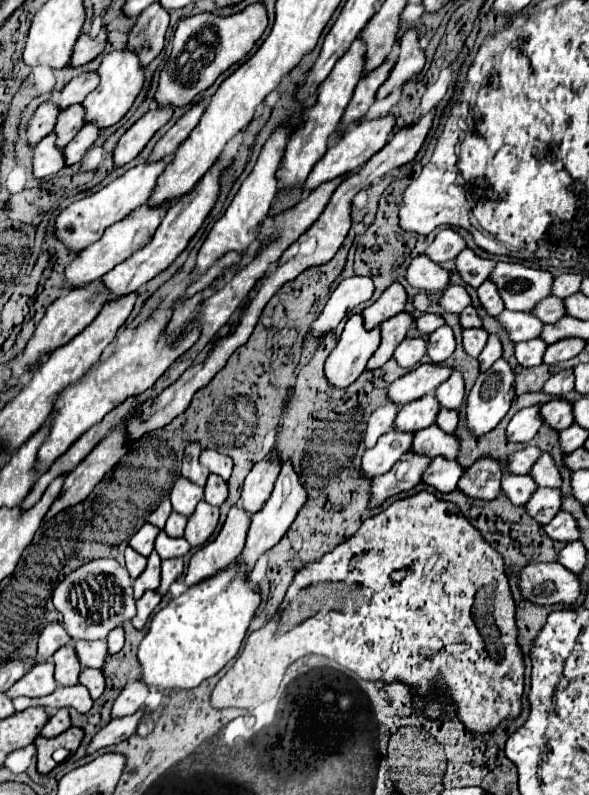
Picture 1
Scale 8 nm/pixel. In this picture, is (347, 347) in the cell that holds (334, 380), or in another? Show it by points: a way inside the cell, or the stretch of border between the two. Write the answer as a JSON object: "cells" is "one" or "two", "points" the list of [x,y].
{"cells":"one","points":[[345,364]]}

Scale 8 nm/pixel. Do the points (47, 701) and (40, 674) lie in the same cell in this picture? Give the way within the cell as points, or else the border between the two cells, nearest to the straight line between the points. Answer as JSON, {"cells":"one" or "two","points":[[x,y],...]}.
{"cells":"two","points":[[12,700],[20,696],[44,697],[49,695],[49,693],[53,693],[58,686]]}

